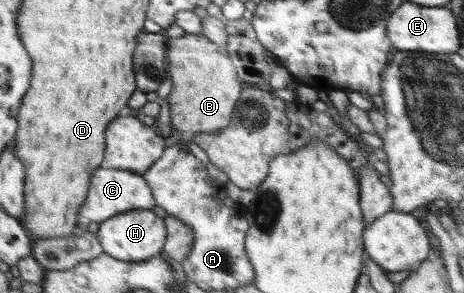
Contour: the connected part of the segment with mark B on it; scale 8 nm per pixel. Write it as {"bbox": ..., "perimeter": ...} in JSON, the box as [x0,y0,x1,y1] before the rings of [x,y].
{"bbox":[165,33,244,146],"perimeter":[[[184,33],[182,37],[167,39],[167,71],[172,79],[172,92],[168,97],[170,119],[174,132],[165,138],[165,145],[180,142],[188,146],[194,134],[218,132],[228,126],[244,85],[225,47],[209,41],[204,35]]]}

